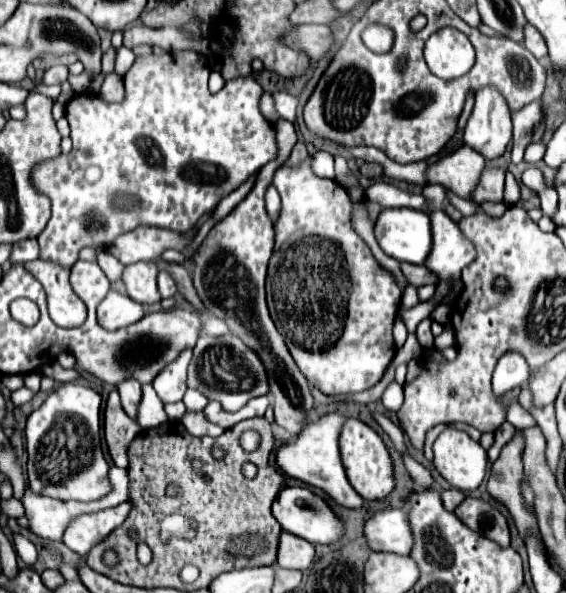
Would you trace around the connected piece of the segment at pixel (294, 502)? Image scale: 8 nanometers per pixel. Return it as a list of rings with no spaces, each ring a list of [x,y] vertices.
[[[286,487],[282,489],[282,495],[278,495],[278,499],[272,505],[274,517],[278,519],[278,523],[282,525],[284,531],[302,537],[314,545],[322,543],[322,545],[332,545],[336,541],[340,541],[346,533],[344,521],[338,519],[338,515],[330,509],[330,505],[324,501],[324,497],[320,497],[318,493],[314,493],[308,487]]]

